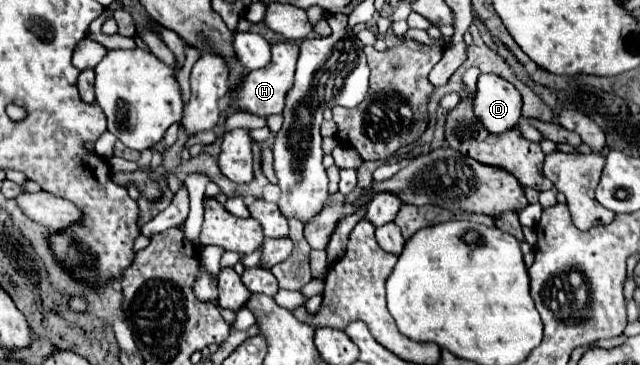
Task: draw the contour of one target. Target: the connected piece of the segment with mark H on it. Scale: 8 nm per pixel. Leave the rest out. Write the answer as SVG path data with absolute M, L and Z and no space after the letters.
M281 40L281 42L275 42L271 46L271 54L273 54L273 58L265 68L249 72L247 78L243 80L243 84L237 90L233 90L233 94L231 94L231 106L233 108L249 110L249 112L255 112L259 116L281 114L281 110L285 108L285 94L293 86L293 74L295 74L295 62L297 62L299 46Z

